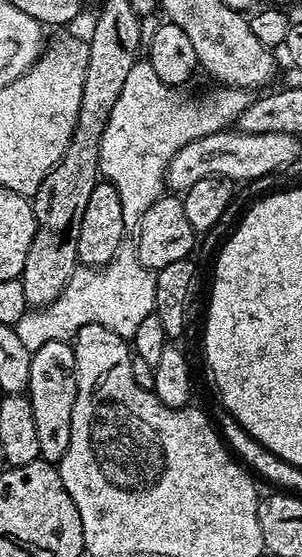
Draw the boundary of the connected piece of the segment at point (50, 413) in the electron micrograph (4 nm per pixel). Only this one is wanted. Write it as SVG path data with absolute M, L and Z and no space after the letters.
M67 341L48 342L32 351L30 383L26 396L34 407L34 423L38 430L38 451L41 461L58 463L70 447L70 415L74 415L74 399L78 391L76 360Z

